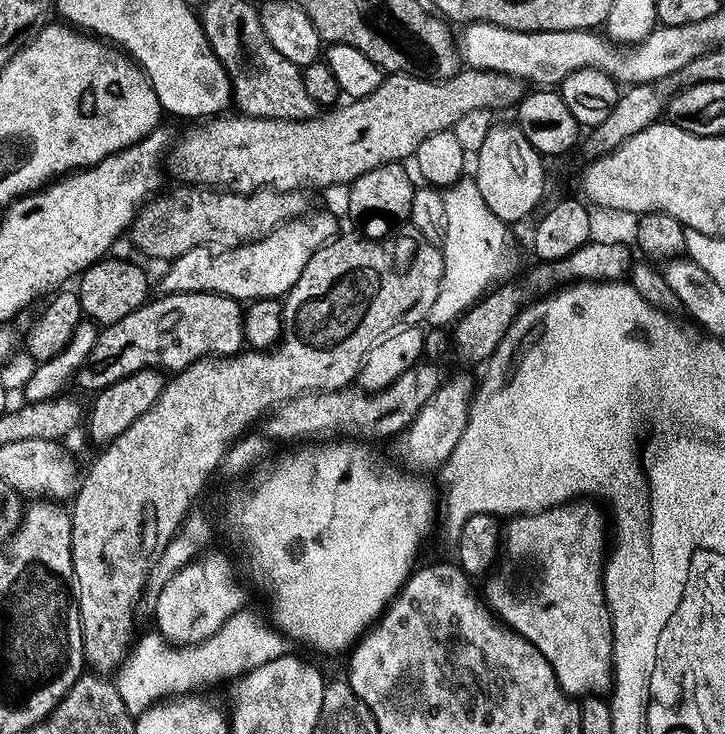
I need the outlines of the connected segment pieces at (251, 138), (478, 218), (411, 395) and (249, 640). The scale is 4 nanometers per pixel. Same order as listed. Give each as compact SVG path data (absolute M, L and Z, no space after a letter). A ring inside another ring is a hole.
M465 67L463 70L456 73L455 76L449 78L449 80L423 80L422 78L418 78L417 76L407 76L406 74L402 74L401 72L397 72L395 74L385 75L384 80L378 86L378 90L374 90L374 94L366 94L361 100L352 100L351 102L341 103L339 106L333 107L331 110L325 111L323 115L319 118L313 119L311 122L297 122L294 120L255 120L252 116L245 116L243 114L235 114L236 116L228 116L225 115L223 118L212 118L207 122L201 123L199 126L201 128L196 128L193 132L188 133L186 136L182 137L180 140L177 139L175 143L173 143L171 147L171 151L169 151L166 157L166 168L168 164L168 168L173 172L174 175L180 179L180 182L199 182L204 186L226 186L227 191L229 192L242 192L242 193L250 193L250 192L259 192L261 189L264 190L275 190L277 192L295 192L297 190L309 190L308 188L332 188L335 184L341 184L341 186L347 186L352 183L353 180L356 180L362 174L366 174L366 170L374 170L378 166L382 166L383 164L390 164L393 162L404 162L408 159L415 157L416 151L418 150L418 146L422 145L422 142L426 141L426 138L429 138L430 135L436 134L439 131L446 131L448 129L453 128L453 126L458 122L458 118L462 118L462 114L470 114L470 110L482 110L483 108L487 108L489 110L497 110L496 108L508 108L511 109L513 106L519 104L520 99L522 99L526 95L526 84L525 81L520 80L517 76L507 76L506 74L502 74L501 72L482 72L477 68L469 68Z
M461 178L443 193L446 206L446 234L442 251L444 254L444 273L438 290L438 298L434 298L434 306L430 306L426 317L427 323L451 325L460 313L467 312L495 285L503 281L503 276L512 268L512 244L508 241L509 225L493 214L482 202L482 194L476 186L475 179Z
M417 363L416 367L410 369L406 374L394 378L394 382L390 382L390 386L377 392L366 392L356 386L340 388L337 392L304 392L301 396L296 396L279 405L263 421L263 424L265 423L263 435L265 437L268 435L272 440L300 440L296 442L304 442L309 438L364 438L360 436L366 436L374 440L382 436L394 435L393 437L395 437L397 434L403 433L404 429L412 423L418 410L422 410L422 406L426 406L426 402L430 402L432 395L440 389L446 379L445 373L440 373L438 365L424 363Z
M248 611L234 613L217 632L210 634L210 638L200 644L169 645L167 648L160 648L160 644L152 640L152 652L148 652L148 648L140 648L140 652L132 648L128 659L122 665L122 702L126 710L133 714L145 712L147 708L161 703L165 698L195 693L211 680L242 676L265 662L274 662L274 658L289 655L289 641L284 633L273 627L267 619L264 621L258 613Z

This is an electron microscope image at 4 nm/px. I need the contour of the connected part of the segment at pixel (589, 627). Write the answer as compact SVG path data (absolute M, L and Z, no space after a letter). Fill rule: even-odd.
M576 502L571 506L511 517L502 528L500 569L489 578L486 595L493 613L503 623L538 646L546 662L550 662L560 689L573 698L604 694L612 686L612 615L604 597L602 575L604 516L588 504L591 503Z

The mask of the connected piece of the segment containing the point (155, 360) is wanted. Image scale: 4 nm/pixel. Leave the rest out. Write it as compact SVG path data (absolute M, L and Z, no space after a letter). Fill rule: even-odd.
M217 292L160 294L157 300L149 299L138 310L126 314L126 318L118 318L118 322L99 329L94 350L90 350L86 362L80 367L78 381L89 394L95 394L135 372L163 370L165 373L175 374L209 356L235 356L245 344L244 308L241 301Z

